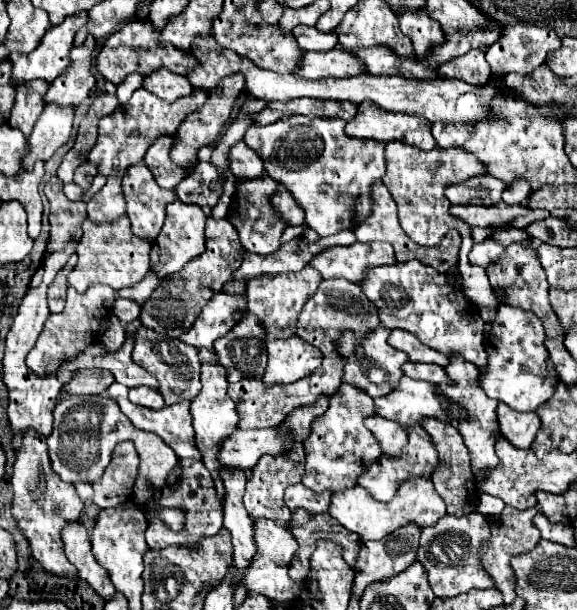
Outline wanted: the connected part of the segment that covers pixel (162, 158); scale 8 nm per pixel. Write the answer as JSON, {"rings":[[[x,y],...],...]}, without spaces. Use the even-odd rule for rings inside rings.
{"rings":[[[171,136],[157,138],[153,142],[153,146],[147,150],[145,160],[143,160],[149,166],[151,174],[155,176],[157,184],[167,190],[173,190],[181,182],[181,178],[185,178],[185,170],[177,170],[177,166],[173,166],[173,162],[169,158],[171,142],[173,142]]]}

